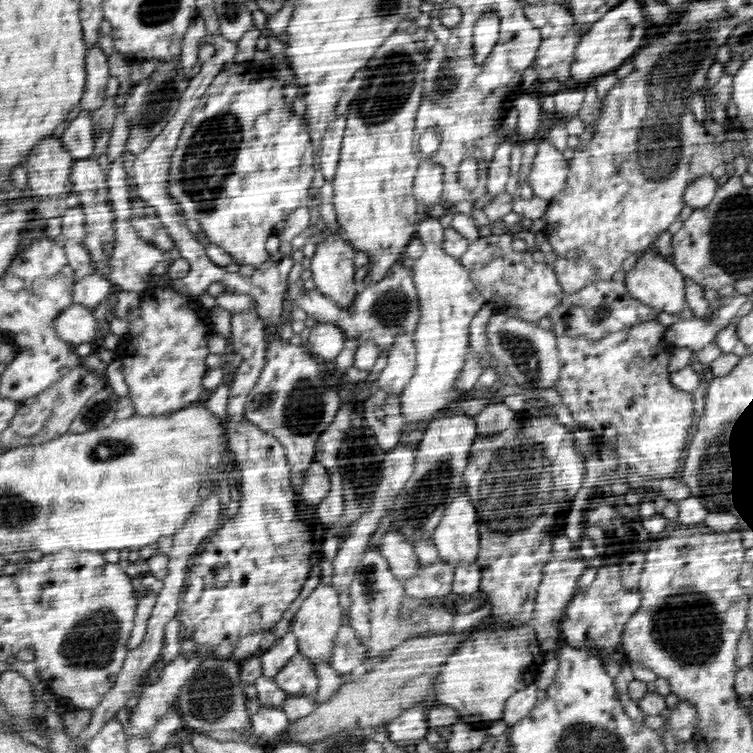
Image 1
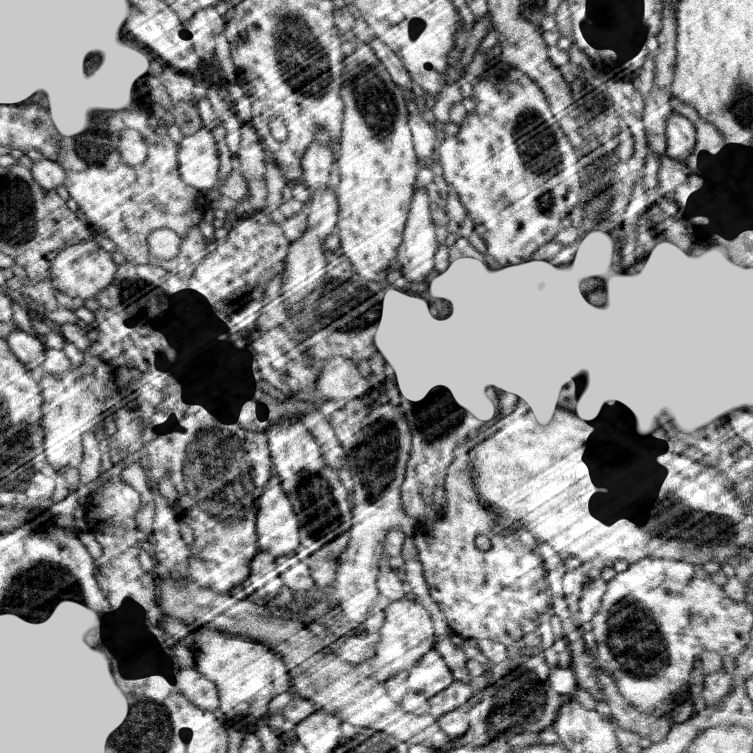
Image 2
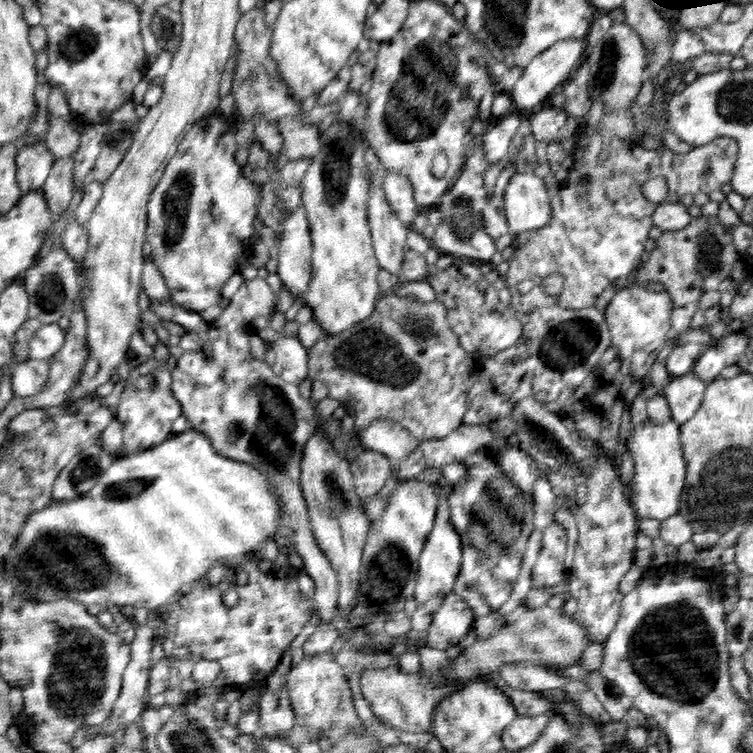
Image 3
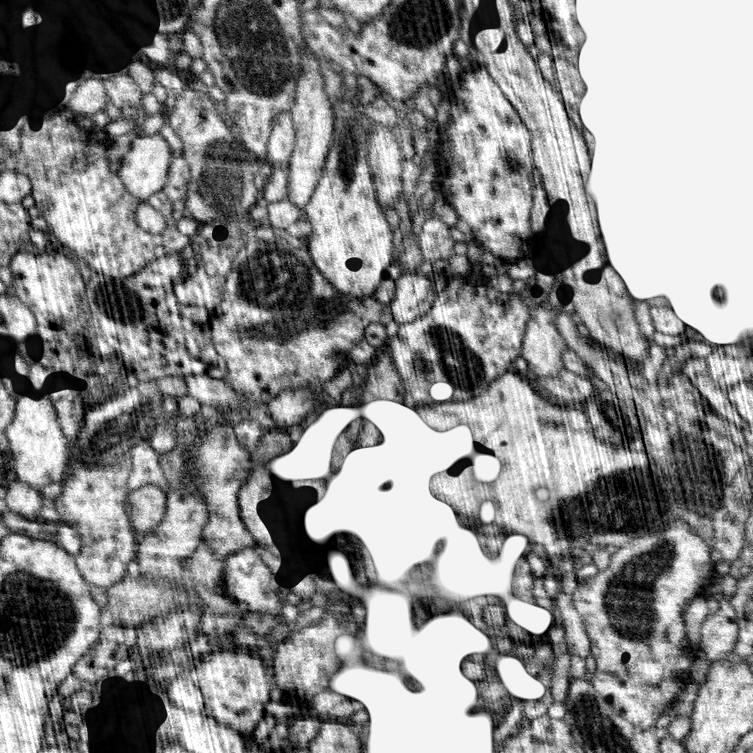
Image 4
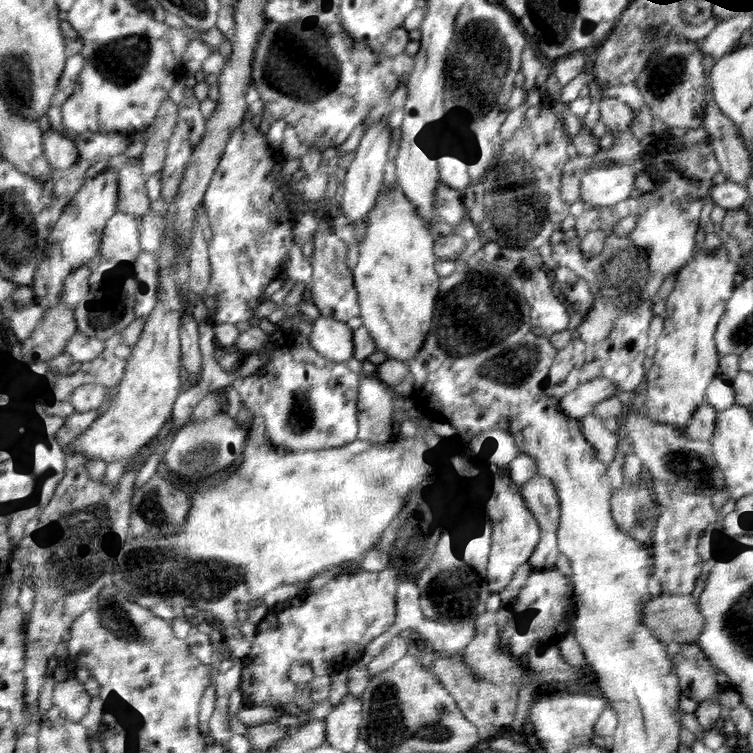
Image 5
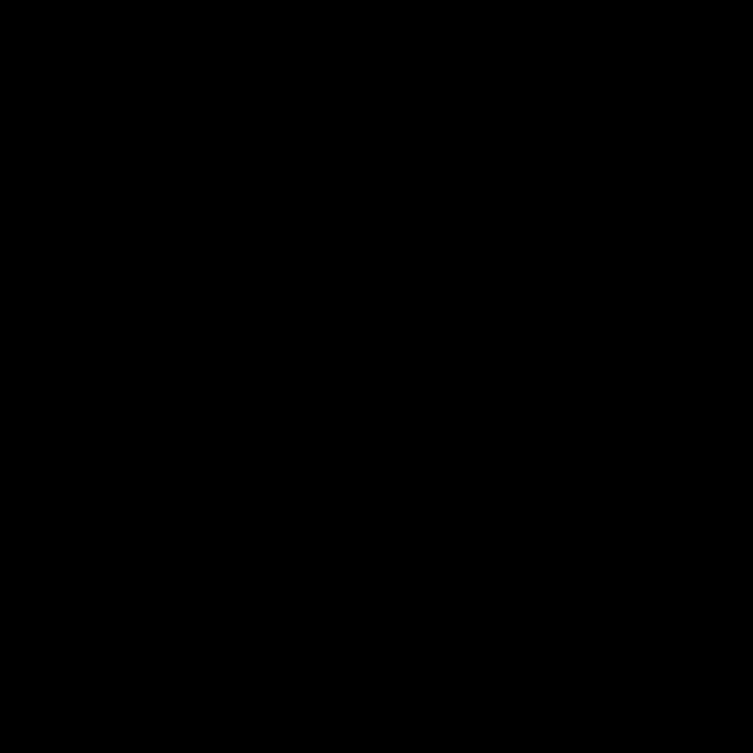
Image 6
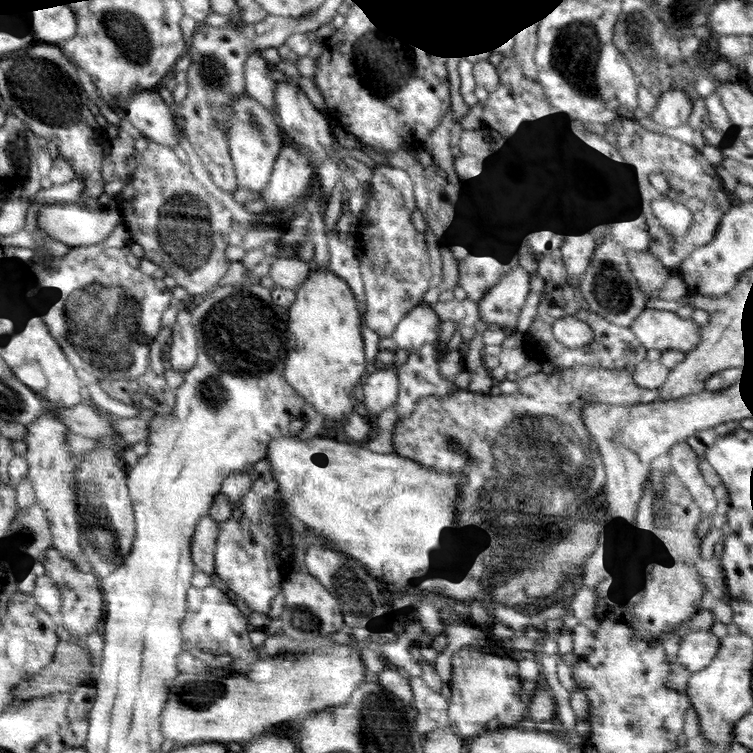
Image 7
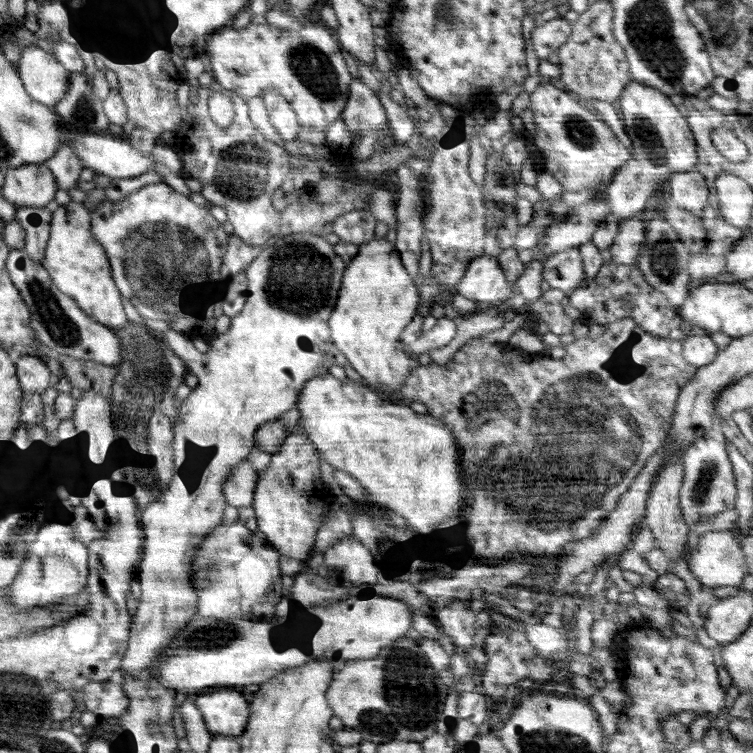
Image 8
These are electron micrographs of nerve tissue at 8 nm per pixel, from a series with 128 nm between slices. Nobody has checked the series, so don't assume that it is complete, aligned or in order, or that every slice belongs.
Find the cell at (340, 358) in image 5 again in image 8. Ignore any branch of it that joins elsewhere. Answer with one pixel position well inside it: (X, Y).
(483, 281)

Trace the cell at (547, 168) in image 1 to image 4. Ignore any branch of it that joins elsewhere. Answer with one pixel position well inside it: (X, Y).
(146, 167)

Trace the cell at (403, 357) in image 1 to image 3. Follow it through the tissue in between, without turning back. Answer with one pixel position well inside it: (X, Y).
(384, 436)

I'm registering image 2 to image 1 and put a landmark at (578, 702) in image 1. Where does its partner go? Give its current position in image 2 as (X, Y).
(147, 686)

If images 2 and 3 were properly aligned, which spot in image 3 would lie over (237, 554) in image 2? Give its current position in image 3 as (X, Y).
(478, 596)

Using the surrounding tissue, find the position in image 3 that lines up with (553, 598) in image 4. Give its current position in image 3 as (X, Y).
(154, 657)

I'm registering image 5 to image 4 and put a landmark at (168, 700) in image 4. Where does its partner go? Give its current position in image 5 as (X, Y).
(627, 719)

